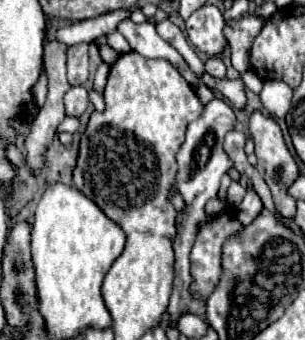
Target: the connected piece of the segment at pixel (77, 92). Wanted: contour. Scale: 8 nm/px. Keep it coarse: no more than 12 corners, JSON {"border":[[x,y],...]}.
{"border":[[71,87],[65,95],[65,111],[79,117],[87,109],[87,89]]}

